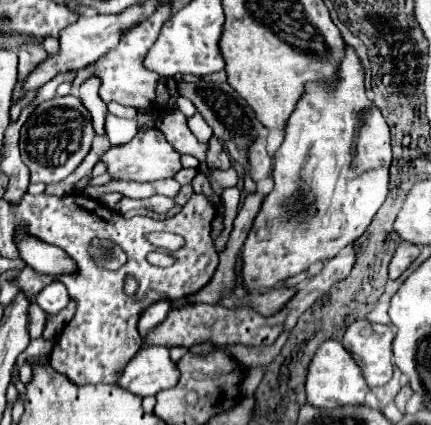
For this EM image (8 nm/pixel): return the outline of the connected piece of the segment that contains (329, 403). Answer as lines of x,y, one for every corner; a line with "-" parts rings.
326,340
316,348
306,374
308,404
318,408
336,408
338,404
364,404
364,396
368,390
370,388
360,374
360,366
338,340

